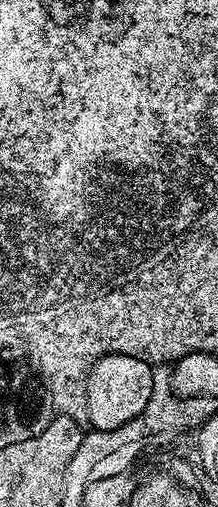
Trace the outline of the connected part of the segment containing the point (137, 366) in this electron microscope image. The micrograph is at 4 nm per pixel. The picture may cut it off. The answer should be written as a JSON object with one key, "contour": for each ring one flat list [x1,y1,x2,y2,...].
{"contour":[[106,354,98,358,87,375,87,422,90,429,113,430,145,412,153,396,152,363,124,354]]}

